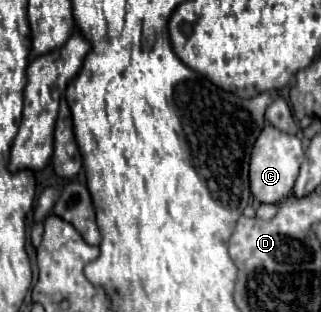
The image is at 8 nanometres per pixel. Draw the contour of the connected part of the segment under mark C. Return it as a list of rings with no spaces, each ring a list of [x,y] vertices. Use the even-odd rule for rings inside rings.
[[[266,124],[252,148],[252,160],[250,160],[252,196],[266,204],[278,204],[284,198],[288,198],[292,194],[292,188],[294,188],[302,162],[304,162],[304,148],[302,148],[300,138],[292,136],[292,134],[284,134],[278,128]]]

